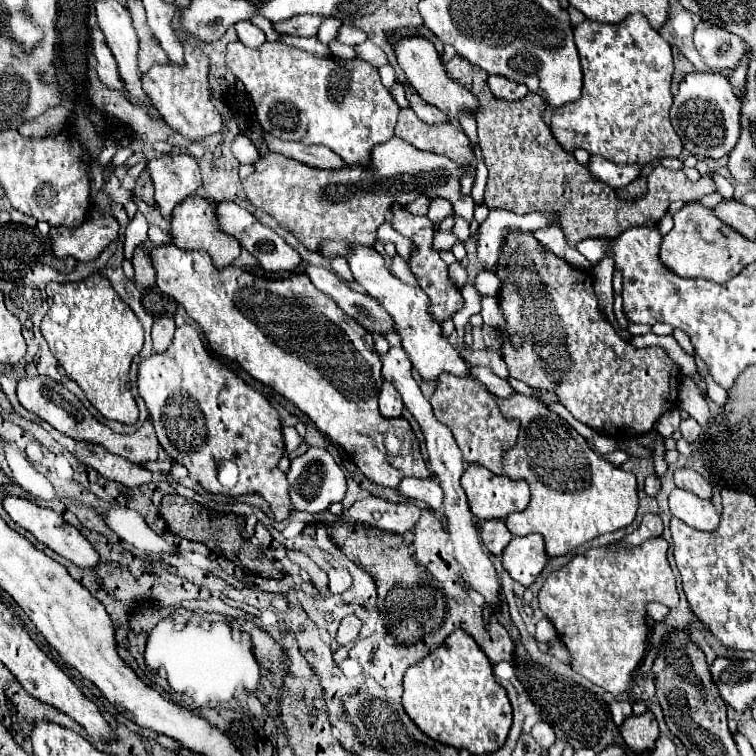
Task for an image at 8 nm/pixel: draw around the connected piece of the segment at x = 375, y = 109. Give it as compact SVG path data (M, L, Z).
M241 41L227 45L227 65L237 79L243 81L249 97L255 105L255 115L263 129L283 141L301 141L305 145L325 145L335 151L347 165L367 167L371 161L371 149L393 137L399 105L391 95L391 89L381 83L379 71L361 59L319 59L307 51L291 47L287 43L265 41L259 49L245 47Z

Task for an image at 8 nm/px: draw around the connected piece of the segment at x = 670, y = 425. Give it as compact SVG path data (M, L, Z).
M671 409L671 411L667 411L667 413L663 413L659 419L657 419L657 423L655 423L655 431L661 435L661 437L665 437L665 439L669 439L677 429L679 429L679 411L677 409Z

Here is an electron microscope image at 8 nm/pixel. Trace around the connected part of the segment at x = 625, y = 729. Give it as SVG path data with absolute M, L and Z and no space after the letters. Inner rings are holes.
M645 711L643 715L627 717L627 721L619 727L619 731L621 731L621 737L625 739L627 747L633 751L651 749L659 737L659 727L657 727L655 715L651 711Z

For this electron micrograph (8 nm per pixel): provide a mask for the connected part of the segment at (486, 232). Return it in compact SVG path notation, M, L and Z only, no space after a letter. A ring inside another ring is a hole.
M489 209L487 219L479 225L477 259L483 263L485 271L491 271L491 265L497 263L499 241L503 239L505 231L509 231L509 229L535 231L535 229L543 229L553 223L555 223L553 217L541 215L541 213L515 215L515 213L507 213L505 209Z

